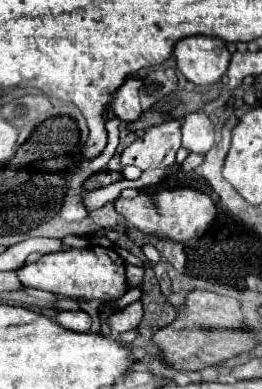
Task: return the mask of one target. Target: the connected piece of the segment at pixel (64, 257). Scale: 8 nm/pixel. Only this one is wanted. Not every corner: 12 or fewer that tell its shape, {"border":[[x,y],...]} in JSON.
{"border":[[107,247],[63,249],[17,269],[27,287],[117,299],[125,263]]}

